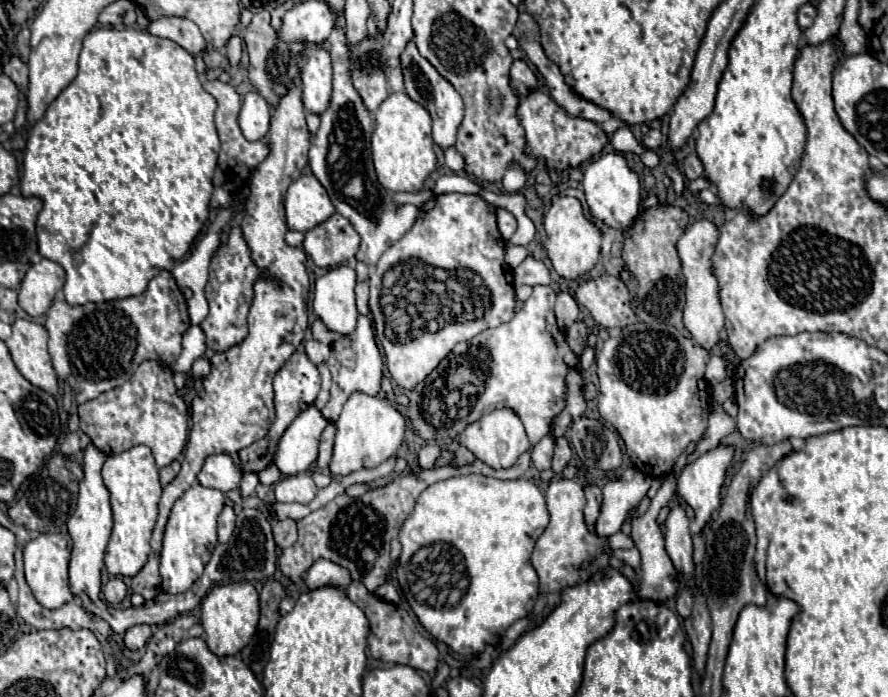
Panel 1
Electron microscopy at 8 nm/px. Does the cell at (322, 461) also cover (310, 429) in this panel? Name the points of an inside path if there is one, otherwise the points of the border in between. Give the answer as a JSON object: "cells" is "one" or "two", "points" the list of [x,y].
{"cells":"two","points":[[313,467],[318,457],[320,438],[323,429],[325,429],[325,427],[328,425],[328,422]]}

